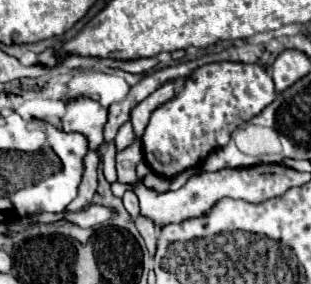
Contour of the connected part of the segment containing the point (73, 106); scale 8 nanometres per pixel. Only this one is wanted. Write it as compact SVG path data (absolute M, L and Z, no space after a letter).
M76 99L68 103L66 115L62 117L62 129L82 133L88 139L90 149L96 151L98 147L102 147L102 129L106 115L108 111L98 101Z

